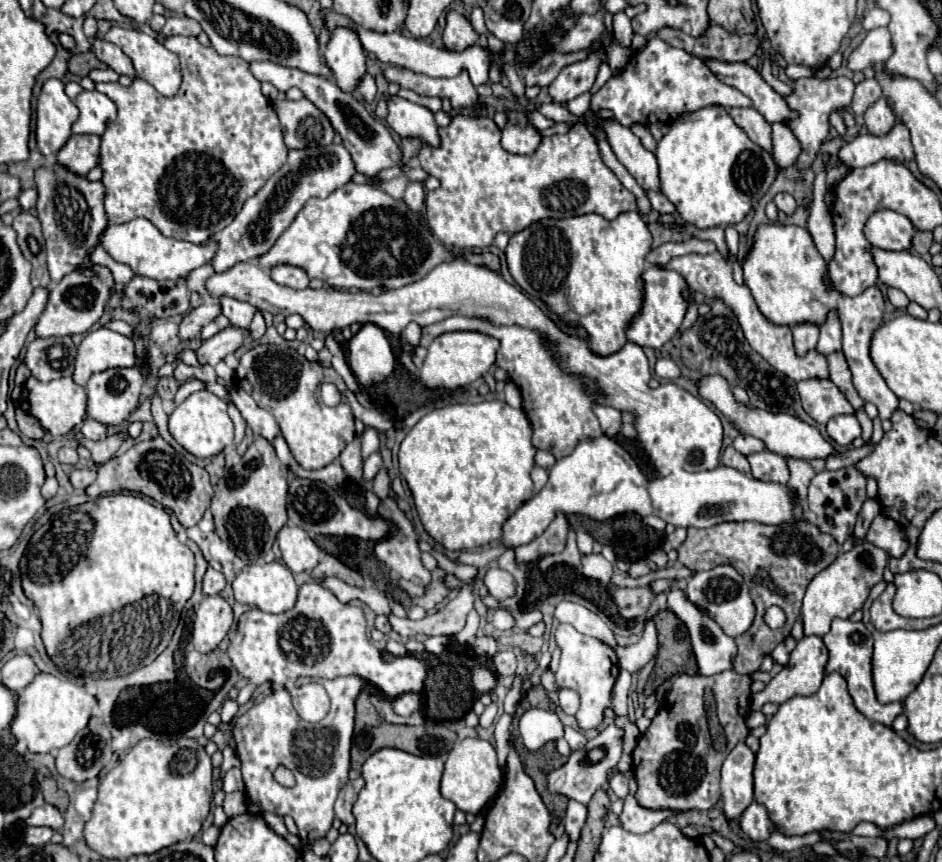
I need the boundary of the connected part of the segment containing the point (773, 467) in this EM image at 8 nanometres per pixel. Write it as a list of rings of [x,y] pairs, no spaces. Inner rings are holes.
[[[758,452],[748,456],[748,462],[752,466],[752,476],[756,480],[766,480],[766,482],[782,482],[786,484],[790,478],[786,460],[774,452]]]

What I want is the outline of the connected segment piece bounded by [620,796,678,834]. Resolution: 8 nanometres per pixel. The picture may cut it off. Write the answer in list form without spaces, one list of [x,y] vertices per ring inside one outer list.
[[[626,796],[624,800],[624,812],[620,814],[620,822],[628,832],[634,834],[644,834],[648,830],[652,830],[654,826],[658,826],[660,822],[664,822],[666,818],[678,814],[676,810],[650,810],[644,808],[636,802],[634,796]]]

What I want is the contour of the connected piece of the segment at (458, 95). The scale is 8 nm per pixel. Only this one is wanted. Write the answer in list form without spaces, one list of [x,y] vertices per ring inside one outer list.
[[[388,66],[384,70],[384,78],[388,82],[396,82],[400,88],[414,90],[416,94],[448,98],[454,108],[474,106],[474,102],[476,102],[476,90],[474,90],[472,82],[468,80],[466,72],[462,72],[456,78],[430,78],[424,74],[408,72],[406,68]]]

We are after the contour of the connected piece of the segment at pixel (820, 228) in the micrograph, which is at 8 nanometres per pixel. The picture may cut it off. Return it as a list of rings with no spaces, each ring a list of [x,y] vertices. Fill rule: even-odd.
[[[820,172],[820,174],[816,174],[816,180],[814,180],[808,232],[810,232],[818,252],[822,254],[824,262],[830,264],[832,256],[834,256],[834,228],[832,228],[832,218],[830,218],[830,212],[828,212],[828,206],[824,200],[826,192],[828,192],[826,172]]]

